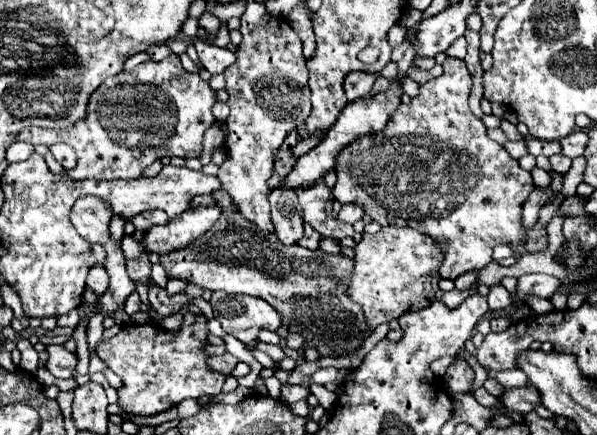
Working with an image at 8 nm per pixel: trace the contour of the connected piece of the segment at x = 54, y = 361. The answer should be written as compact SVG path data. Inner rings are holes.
M51 344L47 346L49 360L45 368L55 376L55 378L71 378L73 370L77 366L77 358L73 352L67 352L61 344Z

